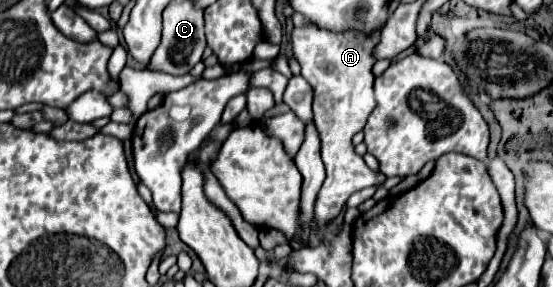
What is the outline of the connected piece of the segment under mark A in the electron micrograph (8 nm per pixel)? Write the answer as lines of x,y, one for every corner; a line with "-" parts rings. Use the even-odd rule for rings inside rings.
309,24
307,28
295,28
291,34
293,54
301,64
301,76
313,88
315,126
319,130
321,158
327,170
327,178
315,202
315,220
319,224
331,222
343,210
347,198
353,192
381,186
387,180
383,172
369,170
363,158
355,154
351,144
353,134
363,130
371,110
375,108
375,96
373,96
375,78
371,74
375,60
371,56
371,50
377,44
377,40
379,40
379,34
371,34
371,36
363,32
333,34
327,30
319,30
313,24

